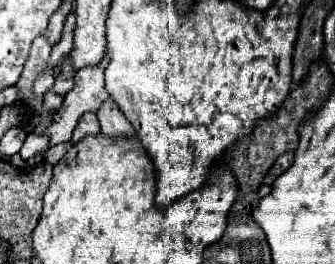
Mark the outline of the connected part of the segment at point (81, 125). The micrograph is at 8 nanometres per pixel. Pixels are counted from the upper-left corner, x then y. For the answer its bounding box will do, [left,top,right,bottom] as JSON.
[72,113,100,143]

